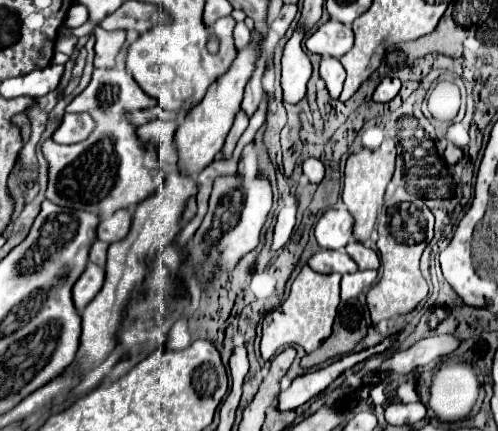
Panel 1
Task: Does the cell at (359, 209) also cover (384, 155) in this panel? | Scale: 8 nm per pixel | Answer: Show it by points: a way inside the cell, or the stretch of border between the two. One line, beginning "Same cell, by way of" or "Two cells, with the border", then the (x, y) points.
Same cell, by way of (373, 183)

